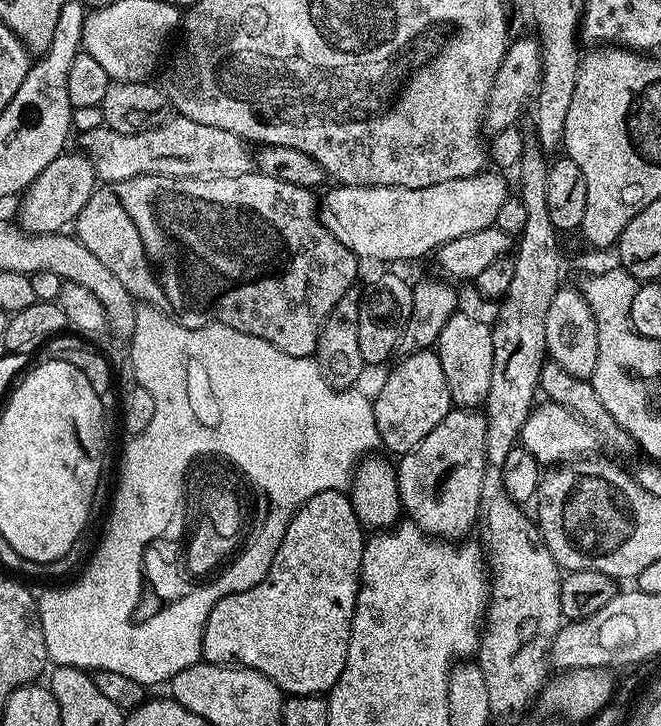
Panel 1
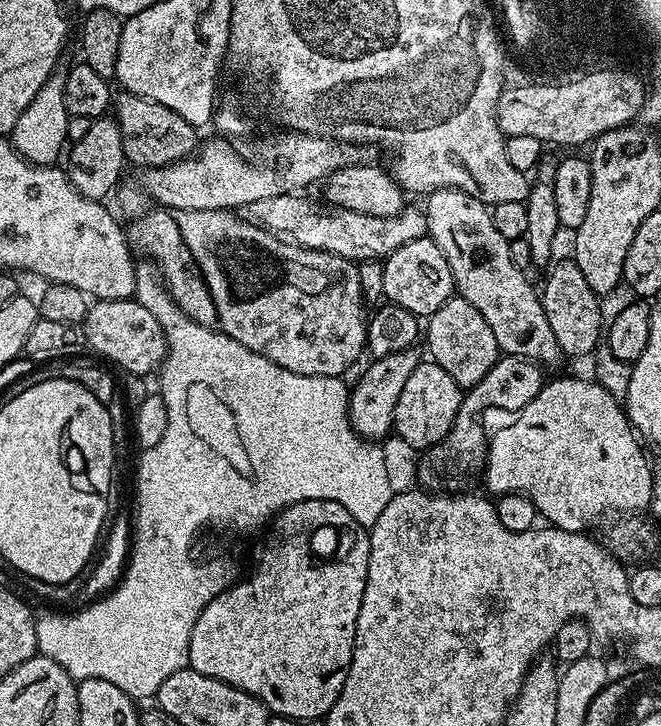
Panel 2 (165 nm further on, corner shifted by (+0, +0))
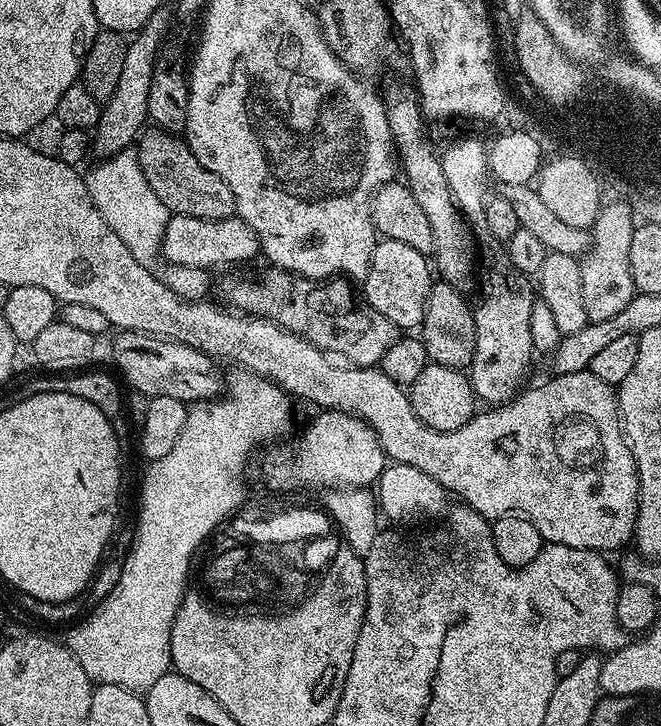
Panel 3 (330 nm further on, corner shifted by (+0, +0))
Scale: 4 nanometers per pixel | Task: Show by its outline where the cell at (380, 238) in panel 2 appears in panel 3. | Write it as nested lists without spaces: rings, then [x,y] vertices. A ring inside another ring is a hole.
[[[169,215],[160,251],[169,264],[205,270],[213,270],[219,264],[238,264],[242,260],[252,260],[261,255],[260,239],[256,237],[251,226],[237,215],[225,220]]]

